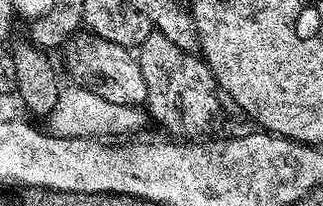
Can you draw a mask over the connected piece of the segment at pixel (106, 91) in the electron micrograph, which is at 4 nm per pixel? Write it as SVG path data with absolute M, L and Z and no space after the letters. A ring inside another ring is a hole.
M80 30L63 45L64 64L73 76L85 88L91 88L106 102L143 105L147 101L146 78L142 78L139 59L129 49L118 46L94 32Z

